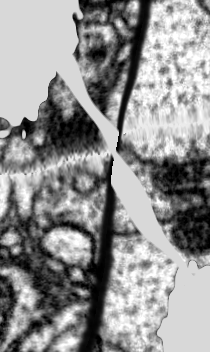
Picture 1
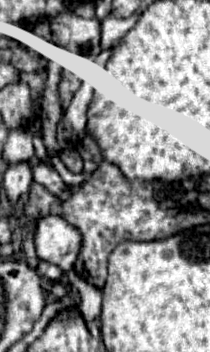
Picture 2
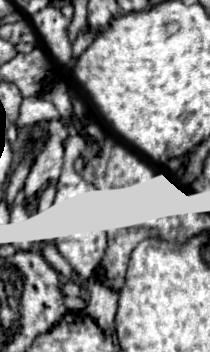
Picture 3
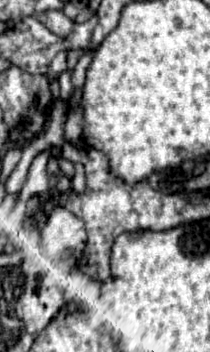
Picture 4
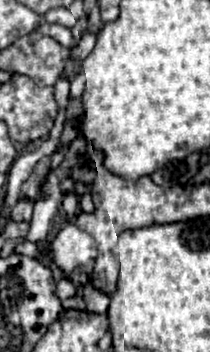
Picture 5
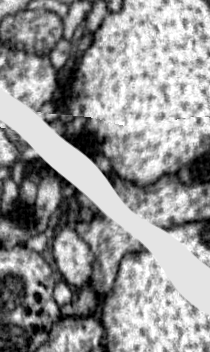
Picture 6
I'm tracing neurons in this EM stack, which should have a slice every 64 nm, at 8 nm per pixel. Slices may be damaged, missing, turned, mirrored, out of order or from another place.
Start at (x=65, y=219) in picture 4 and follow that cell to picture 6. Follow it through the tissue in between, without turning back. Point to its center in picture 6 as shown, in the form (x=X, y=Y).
(x=72, y=259)

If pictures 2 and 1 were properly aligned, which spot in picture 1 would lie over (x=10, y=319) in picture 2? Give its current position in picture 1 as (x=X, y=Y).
(x=20, y=315)

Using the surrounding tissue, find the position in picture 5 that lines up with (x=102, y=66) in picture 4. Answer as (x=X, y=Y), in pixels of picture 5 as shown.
(x=106, y=60)

